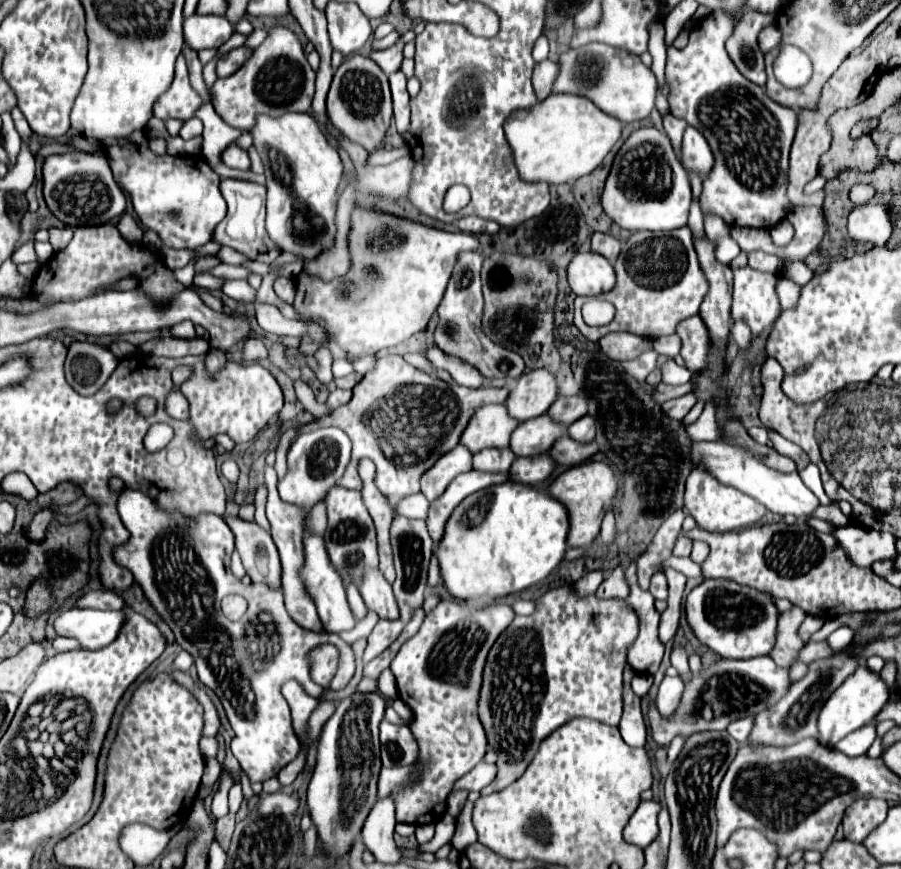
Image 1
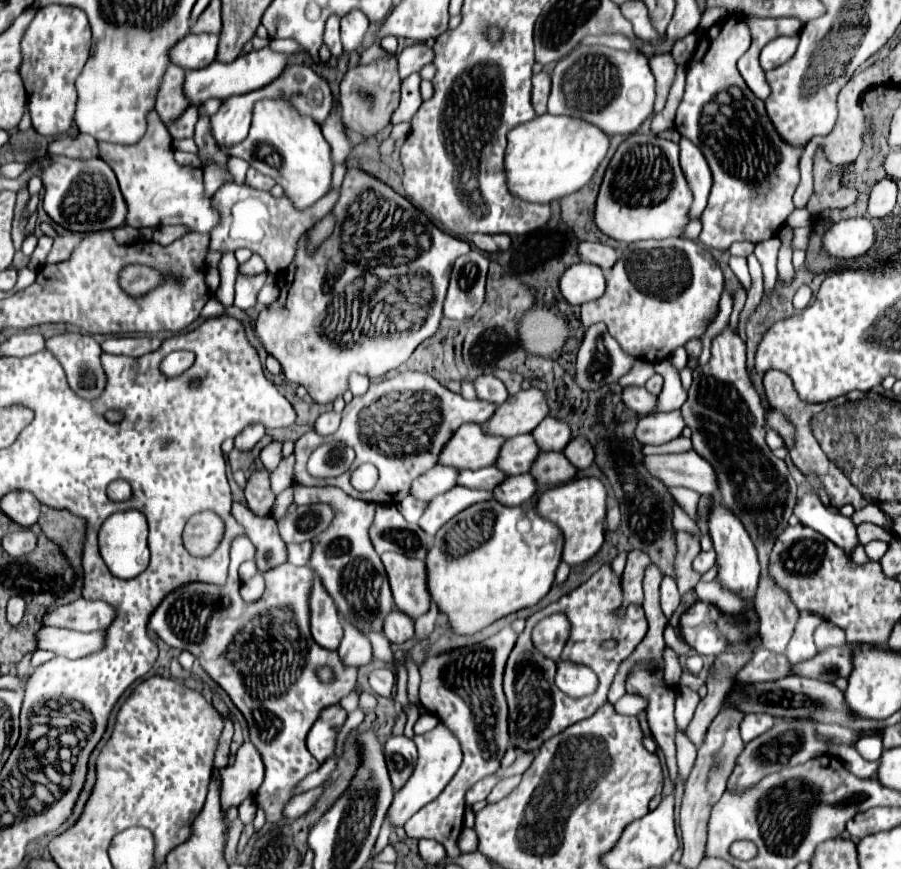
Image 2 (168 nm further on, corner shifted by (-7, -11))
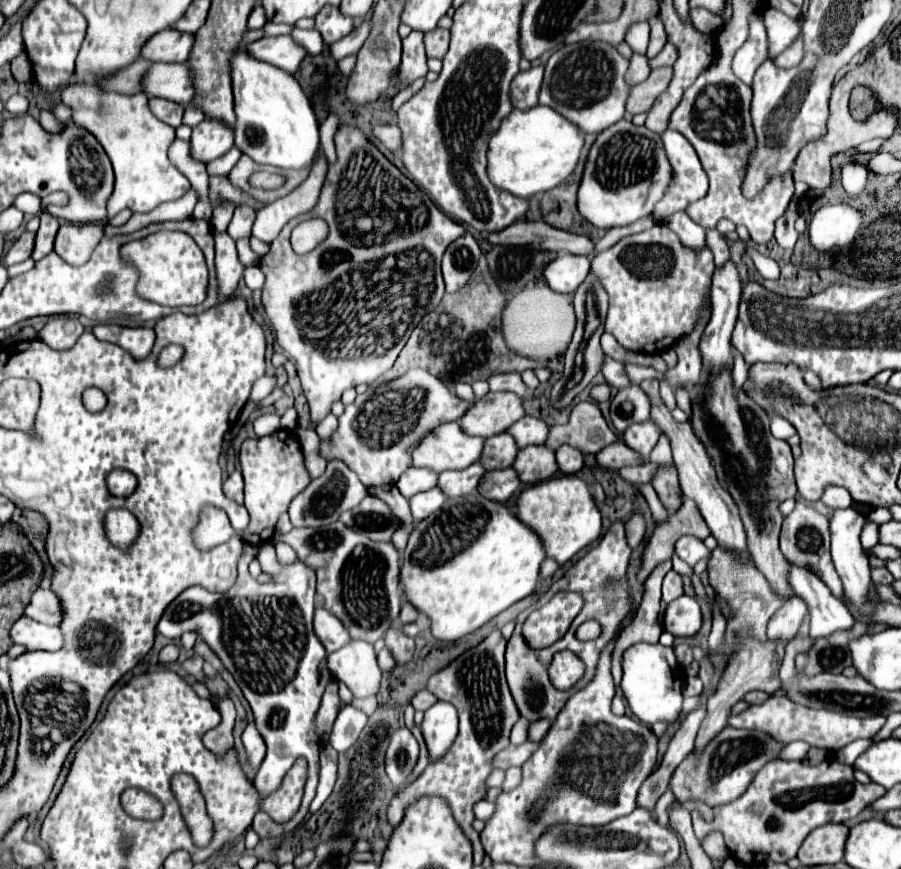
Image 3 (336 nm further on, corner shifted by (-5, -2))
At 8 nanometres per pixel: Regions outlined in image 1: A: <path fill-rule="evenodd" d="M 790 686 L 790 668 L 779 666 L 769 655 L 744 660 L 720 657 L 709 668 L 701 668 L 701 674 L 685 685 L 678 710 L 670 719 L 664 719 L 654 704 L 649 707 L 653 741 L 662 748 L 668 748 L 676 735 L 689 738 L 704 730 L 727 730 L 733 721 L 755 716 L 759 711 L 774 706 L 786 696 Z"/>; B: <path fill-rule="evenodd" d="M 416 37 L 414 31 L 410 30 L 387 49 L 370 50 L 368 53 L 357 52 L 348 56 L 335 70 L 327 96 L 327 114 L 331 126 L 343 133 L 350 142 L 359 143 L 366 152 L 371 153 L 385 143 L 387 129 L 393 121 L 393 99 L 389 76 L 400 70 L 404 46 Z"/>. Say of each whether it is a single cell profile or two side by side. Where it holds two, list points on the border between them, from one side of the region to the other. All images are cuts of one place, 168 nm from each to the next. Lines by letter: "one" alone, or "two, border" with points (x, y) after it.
A: one
B: two, border (368, 53), (367, 55), (388, 76)

